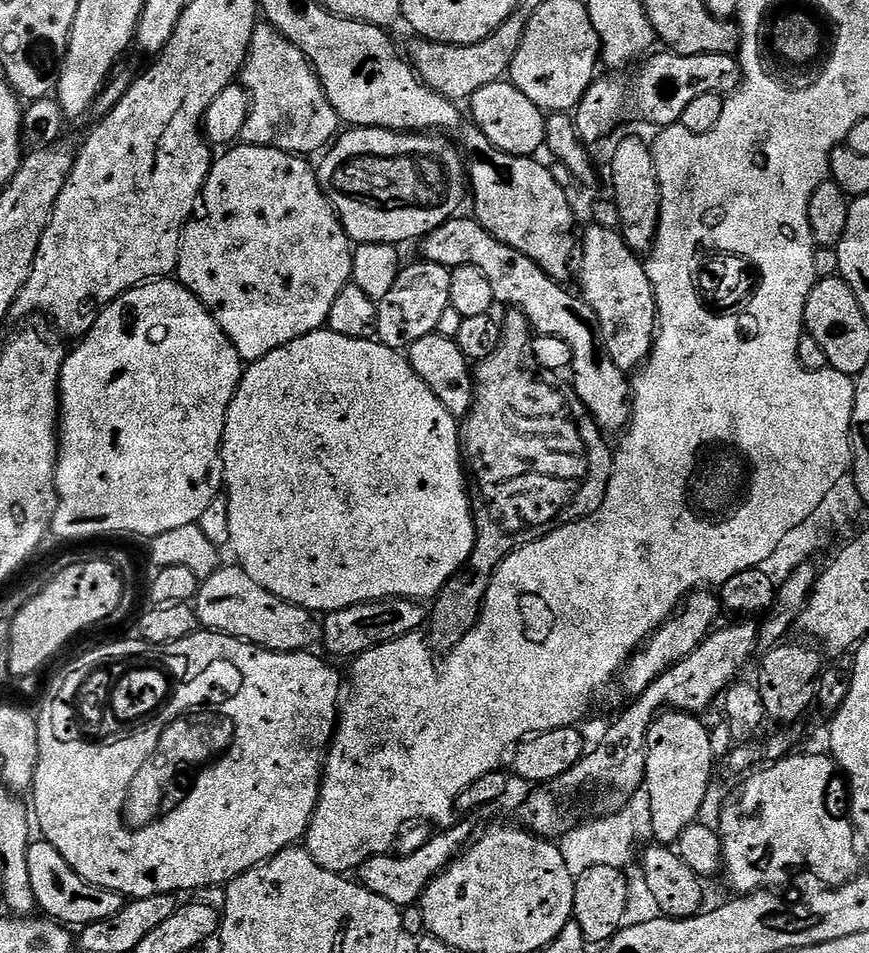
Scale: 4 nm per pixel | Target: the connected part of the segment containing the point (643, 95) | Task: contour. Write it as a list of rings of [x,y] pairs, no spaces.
[[[663,51],[649,55],[639,65],[641,68],[636,80],[627,80],[624,74],[601,75],[593,80],[582,102],[574,109],[576,129],[585,144],[595,146],[599,140],[606,139],[619,126],[620,120],[626,119],[627,116],[640,115],[646,123],[656,124],[657,129],[670,128],[673,124],[680,123],[682,110],[686,110],[687,104],[694,102],[694,98],[700,97],[701,94],[727,97],[740,87],[740,61],[736,56],[682,56],[679,52]]]

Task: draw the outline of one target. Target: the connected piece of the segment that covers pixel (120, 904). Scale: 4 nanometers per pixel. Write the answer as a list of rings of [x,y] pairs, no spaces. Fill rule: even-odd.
[[[43,838],[28,845],[26,866],[30,866],[30,886],[34,886],[37,909],[45,917],[65,926],[83,926],[114,918],[114,914],[118,914],[118,910],[122,910],[126,903],[125,897],[114,890],[106,890],[102,886],[86,882],[86,878],[78,875],[70,862],[66,862],[66,858],[62,858],[62,854],[58,854],[58,850],[54,850],[54,846],[50,846]]]

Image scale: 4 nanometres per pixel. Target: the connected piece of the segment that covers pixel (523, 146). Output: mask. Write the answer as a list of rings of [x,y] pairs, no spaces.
[[[511,82],[482,86],[482,90],[473,94],[470,107],[471,123],[480,128],[482,134],[486,134],[486,138],[490,138],[490,142],[498,150],[515,156],[535,157],[536,151],[545,147],[545,113],[541,112],[538,106],[534,106],[534,102],[530,102],[530,98],[526,98],[526,94],[522,94],[522,90],[515,88]]]

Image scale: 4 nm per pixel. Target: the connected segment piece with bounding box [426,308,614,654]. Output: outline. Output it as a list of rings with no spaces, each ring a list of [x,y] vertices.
[[[508,308],[500,320],[500,345],[489,360],[481,360],[474,368],[474,395],[472,408],[460,424],[460,454],[469,477],[476,481],[470,484],[470,499],[472,502],[472,517],[476,523],[476,541],[470,558],[442,586],[442,590],[431,601],[430,619],[426,624],[426,636],[431,647],[437,653],[447,654],[474,630],[480,617],[480,611],[488,598],[488,587],[495,577],[498,566],[504,563],[511,552],[518,550],[524,544],[541,540],[554,530],[565,528],[577,520],[585,520],[587,516],[600,509],[606,498],[608,483],[612,477],[613,453],[608,452],[605,433],[601,432],[595,420],[585,419],[580,428],[580,440],[584,443],[584,460],[576,456],[568,456],[564,448],[556,453],[548,452],[545,456],[536,456],[532,448],[528,448],[529,437],[514,430],[510,413],[510,401],[513,395],[520,391],[522,384],[516,379],[520,376],[520,355],[531,351],[531,341],[534,329],[526,314],[517,308]]]

